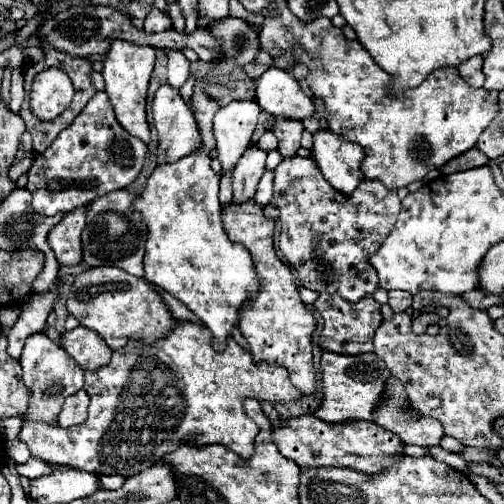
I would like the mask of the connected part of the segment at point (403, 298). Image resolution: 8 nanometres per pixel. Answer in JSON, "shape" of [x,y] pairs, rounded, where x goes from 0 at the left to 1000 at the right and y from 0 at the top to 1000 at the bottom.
{"shape":[[[772,577],[772,609],[784,621],[808,617],[815,609],[815,597],[819,597],[819,589],[808,577]]]}

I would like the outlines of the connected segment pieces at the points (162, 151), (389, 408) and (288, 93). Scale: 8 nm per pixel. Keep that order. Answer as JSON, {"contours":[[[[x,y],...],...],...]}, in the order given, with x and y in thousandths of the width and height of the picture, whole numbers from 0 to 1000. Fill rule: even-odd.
{"contours":[[[[323,169],[308,196],[304,196],[304,244],[315,264],[315,300],[312,300],[312,327],[331,319],[355,319],[359,312],[399,296],[399,264],[391,252],[391,240],[371,212],[371,204],[359,196],[351,177],[339,177],[335,169]]],[[[772,748],[772,796],[748,812],[748,839],[788,859],[808,883],[871,887],[879,871],[879,843],[855,827],[823,827],[804,804],[808,780],[784,748]]],[[[538,133],[514,153],[510,204],[518,216],[558,236],[605,240],[625,224],[621,200],[593,173],[589,157],[550,133]]]]}

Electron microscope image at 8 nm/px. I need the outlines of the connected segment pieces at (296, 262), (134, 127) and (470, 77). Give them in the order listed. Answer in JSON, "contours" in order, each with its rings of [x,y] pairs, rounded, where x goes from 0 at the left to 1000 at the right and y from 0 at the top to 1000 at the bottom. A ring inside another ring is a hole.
{"contours":[[[[581,312],[581,319],[562,319],[546,339],[546,383],[542,383],[542,411],[554,415],[554,494],[562,498],[573,526],[585,534],[601,569],[629,577],[629,581],[669,581],[688,597],[712,597],[724,585],[736,585],[752,569],[748,538],[732,526],[732,506],[756,490],[756,478],[776,462],[796,399],[788,379],[764,375],[752,359],[716,359],[708,379],[692,391],[661,375],[641,351],[629,327],[613,312]]],[[[224,81],[220,97],[212,105],[208,137],[204,137],[208,185],[216,188],[216,200],[228,216],[228,232],[232,232],[236,248],[256,268],[280,276],[288,288],[300,280],[288,212],[292,212],[292,169],[296,169],[304,129],[308,129],[308,97],[304,93],[272,93],[272,89],[256,89],[252,81]]],[[[938,113],[938,117],[923,121],[915,133],[907,133],[907,141],[935,173],[958,173],[962,149],[958,149],[954,133],[958,133],[958,113]]]]}

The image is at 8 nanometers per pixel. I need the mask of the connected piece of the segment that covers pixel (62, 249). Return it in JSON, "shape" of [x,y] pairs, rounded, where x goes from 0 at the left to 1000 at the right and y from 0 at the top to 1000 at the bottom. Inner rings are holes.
{"shape":[[[169,411],[133,423],[121,442],[113,442],[97,466],[93,482],[109,498],[117,526],[157,526],[161,522],[161,458],[169,450]]]}

